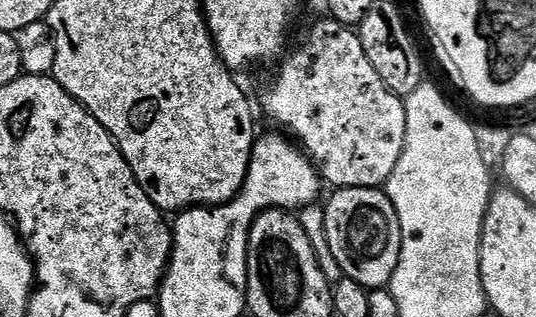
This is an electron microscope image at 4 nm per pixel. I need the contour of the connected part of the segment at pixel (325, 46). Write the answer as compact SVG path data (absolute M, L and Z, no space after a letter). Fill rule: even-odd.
M325 19L325 21L320 21L313 27L312 34L308 37L308 42L297 53L291 53L289 52L279 62L279 65L281 64L280 70L277 71L276 78L272 81L272 86L264 93L265 115L276 124L273 126L279 127L285 134L291 135L299 142L304 152L316 162L321 176L327 184L329 181L332 187L342 189L375 189L383 186L390 179L392 172L398 167L400 157L404 154L404 145L408 141L408 116L406 115L406 107L403 100L397 97L395 93L389 91L386 83L382 83L378 71L374 71L370 59L366 59L366 51L360 42L359 32L355 28L343 25L337 21Z

